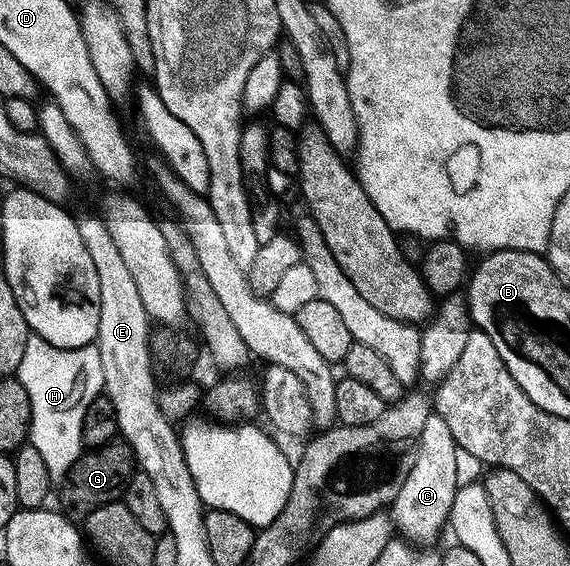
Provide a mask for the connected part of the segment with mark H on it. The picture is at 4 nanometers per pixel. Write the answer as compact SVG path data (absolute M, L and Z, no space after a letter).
M32 334L26 342L26 354L22 354L18 379L22 382L22 386L26 386L26 394L30 398L32 415L32 424L28 427L30 443L34 446L34 450L38 450L38 454L42 454L52 481L63 481L65 474L72 469L74 462L86 448L82 438L82 418L86 418L86 406L90 406L90 402L94 402L94 398L104 391L100 352L95 343L81 348L59 348Z

